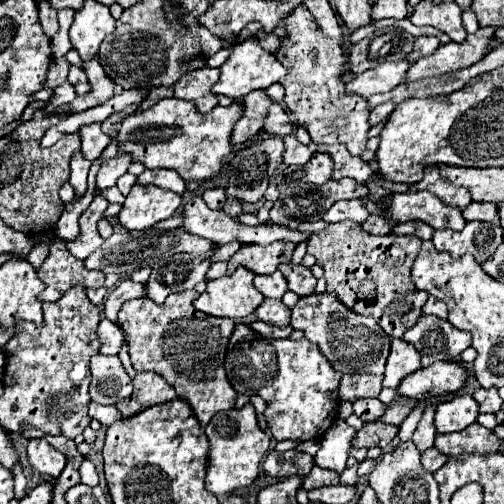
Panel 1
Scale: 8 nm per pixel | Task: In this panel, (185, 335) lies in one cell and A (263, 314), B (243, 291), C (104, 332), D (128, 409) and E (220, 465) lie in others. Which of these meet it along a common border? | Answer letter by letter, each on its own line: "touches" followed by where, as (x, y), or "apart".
A: apart
B: touches (208, 313)
C: touches (122, 330)
D: touches (163, 379)
E: touches (216, 413)

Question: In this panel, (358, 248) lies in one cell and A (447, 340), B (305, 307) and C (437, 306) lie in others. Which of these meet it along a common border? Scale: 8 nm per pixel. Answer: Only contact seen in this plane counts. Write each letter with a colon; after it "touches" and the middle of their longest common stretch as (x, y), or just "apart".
A: touches (411, 327)
B: touches (360, 313)
C: touches (423, 304)

